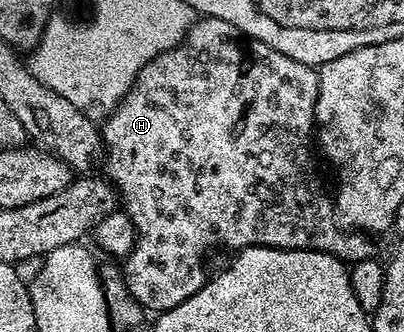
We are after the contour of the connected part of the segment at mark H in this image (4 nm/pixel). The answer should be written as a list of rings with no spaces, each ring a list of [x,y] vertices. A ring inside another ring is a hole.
[[[208,17],[199,20],[187,32],[185,41],[177,45],[176,48],[170,49],[167,53],[162,53],[161,56],[149,61],[146,66],[138,73],[138,78],[134,80],[134,86],[126,92],[126,98],[117,107],[114,112],[105,118],[106,126],[102,125],[100,129],[100,141],[104,146],[104,161],[106,157],[106,173],[105,176],[111,185],[114,186],[117,196],[120,198],[120,205],[127,216],[130,217],[130,222],[135,231],[134,250],[124,258],[124,272],[123,281],[127,285],[128,291],[135,297],[135,299],[142,305],[146,311],[157,315],[159,313],[167,313],[172,307],[180,307],[180,303],[184,303],[184,299],[188,299],[192,295],[196,295],[196,291],[200,291],[202,286],[208,280],[208,272],[206,273],[206,252],[209,249],[218,249],[223,245],[229,251],[237,251],[240,249],[247,249],[253,245],[263,245],[264,247],[272,247],[273,249],[311,249],[312,251],[320,251],[321,253],[330,253],[333,257],[339,257],[341,261],[353,263],[356,261],[369,261],[374,249],[374,245],[369,236],[365,232],[347,231],[341,227],[338,218],[335,216],[335,202],[332,200],[331,194],[326,194],[322,190],[322,181],[318,178],[318,169],[314,166],[314,153],[316,157],[316,149],[312,142],[316,137],[316,122],[314,120],[314,108],[316,107],[316,99],[318,98],[318,69],[313,65],[305,65],[296,59],[292,59],[288,55],[284,55],[280,51],[276,51],[272,47],[268,47],[263,41],[255,41],[252,37],[247,37],[238,32],[234,26],[229,25],[227,21],[221,21],[215,17]]]

